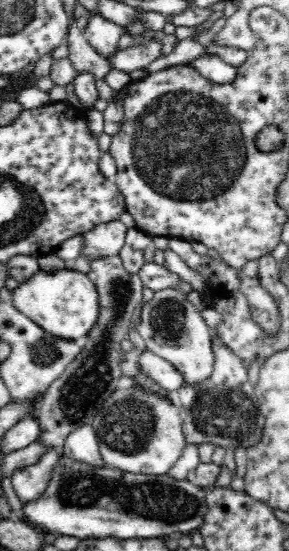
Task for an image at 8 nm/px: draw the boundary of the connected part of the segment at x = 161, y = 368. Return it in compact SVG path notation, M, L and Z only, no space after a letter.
M145 350L139 357L139 366L143 368L143 372L157 382L161 388L169 393L177 393L185 384L183 376L175 369L173 364L157 355Z

